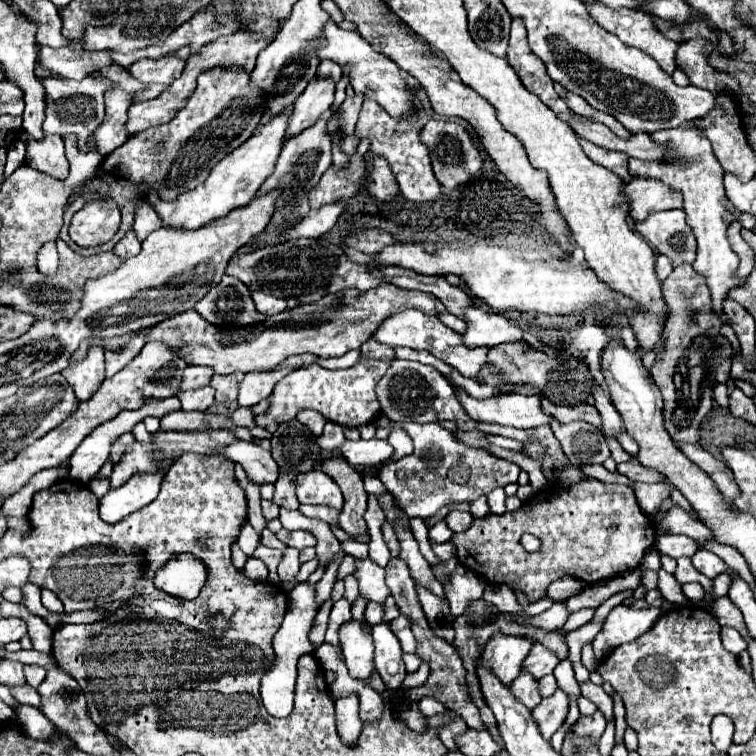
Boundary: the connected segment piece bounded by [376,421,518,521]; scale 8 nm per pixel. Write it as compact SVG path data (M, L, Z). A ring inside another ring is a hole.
M391 421L389 427L378 427L376 437L383 440L388 439L390 429L393 427L402 428L410 435L410 439L414 441L414 453L384 465L378 473L378 477L386 485L388 493L398 501L400 509L410 519L418 517L422 521L428 521L440 509L444 509L452 503L470 503L470 501L494 491L496 487L506 487L508 483L518 479L518 473L512 473L512 469L518 469L514 463L510 463L506 459L498 459L484 449L466 447L464 443L456 441L454 435L450 431L446 431L444 427L440 427L438 423L420 424ZM462 465L468 473L460 473L460 475L454 475L452 479L448 479L450 469L452 467L458 469Z

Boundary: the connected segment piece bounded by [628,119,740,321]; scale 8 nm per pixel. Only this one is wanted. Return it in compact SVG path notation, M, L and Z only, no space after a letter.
M696 119L684 121L682 125L678 125L676 129L660 129L650 133L652 141L658 145L664 145L670 153L672 159L658 159L658 161L638 161L638 159L630 159L630 175L632 177L656 177L664 183L668 183L670 187L676 187L682 191L684 195L684 211L688 215L688 225L692 227L696 241L698 241L698 255L694 261L696 271L700 271L700 275L704 275L708 279L708 287L712 293L712 305L714 311L724 319L722 315L722 301L728 297L728 287L738 287L738 279L734 279L734 273L738 269L738 255L732 251L726 231L728 231L728 223L724 219L724 215L728 213L724 201L726 201L726 193L722 187L722 165L716 161L716 155L712 151L712 145L708 141L708 137L704 135L704 129L698 127Z

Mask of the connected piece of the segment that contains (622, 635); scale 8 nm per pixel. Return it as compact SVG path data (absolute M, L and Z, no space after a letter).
M626 605L614 607L608 613L602 631L592 641L596 661L600 663L606 655L610 655L614 647L622 643L630 643L642 633L646 633L660 615L662 615L662 609L652 605L646 609L630 609Z

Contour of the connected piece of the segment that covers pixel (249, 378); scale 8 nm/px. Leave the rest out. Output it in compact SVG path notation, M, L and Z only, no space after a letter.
M284 367L284 369L272 369L272 371L250 371L244 375L240 381L240 391L238 391L238 403L252 407L258 401L266 399L274 385L284 379L288 373L292 373L294 367Z

